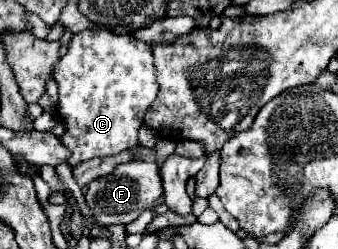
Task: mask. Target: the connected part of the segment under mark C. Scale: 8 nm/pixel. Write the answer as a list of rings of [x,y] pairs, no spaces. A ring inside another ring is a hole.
[[[102,28],[84,30],[80,34],[74,34],[74,38],[70,40],[66,56],[62,56],[56,66],[54,80],[60,94],[58,116],[66,124],[66,134],[60,140],[72,152],[68,160],[70,166],[96,156],[112,156],[138,144],[138,128],[144,122],[146,110],[158,94],[156,66],[150,44],[136,40],[132,34],[114,34],[112,30]]]

